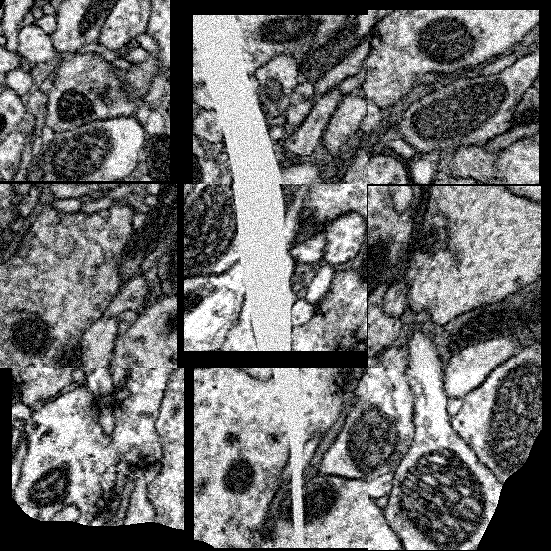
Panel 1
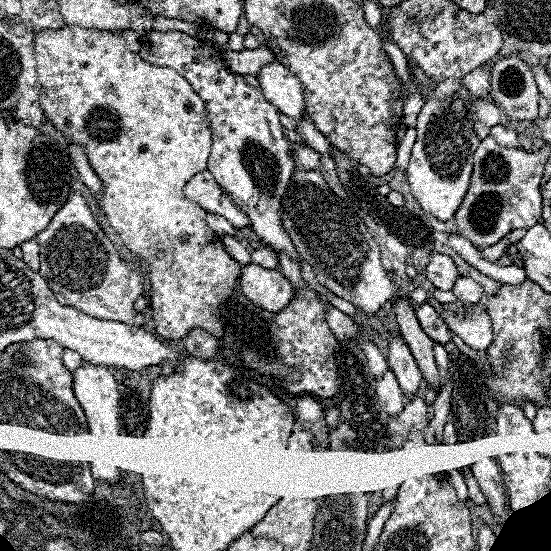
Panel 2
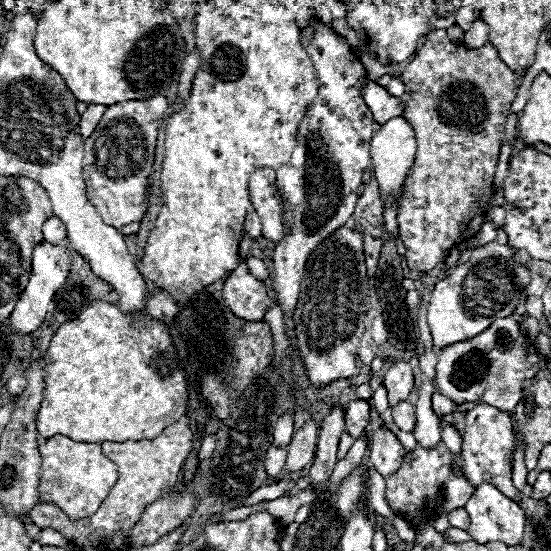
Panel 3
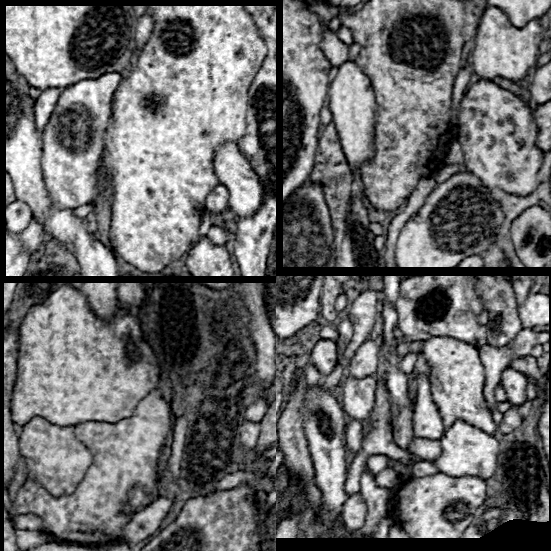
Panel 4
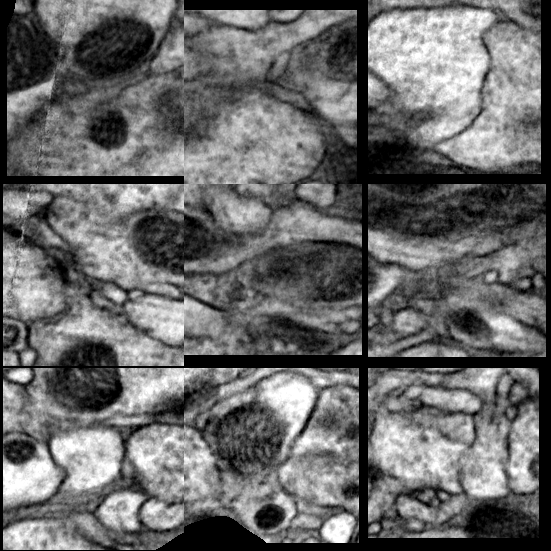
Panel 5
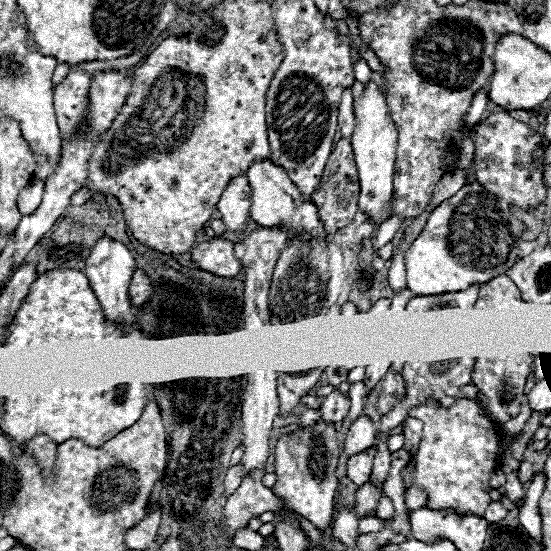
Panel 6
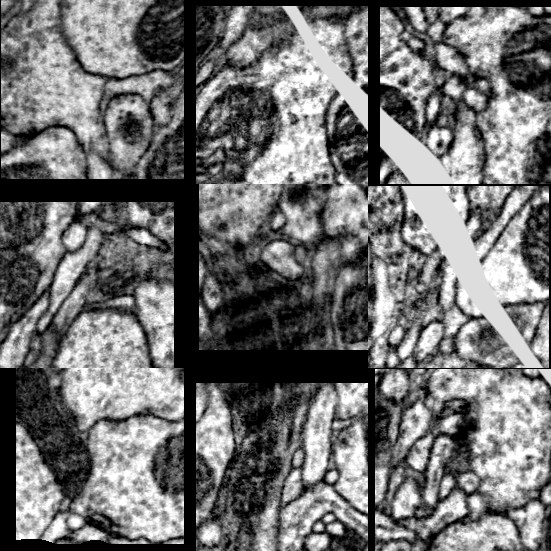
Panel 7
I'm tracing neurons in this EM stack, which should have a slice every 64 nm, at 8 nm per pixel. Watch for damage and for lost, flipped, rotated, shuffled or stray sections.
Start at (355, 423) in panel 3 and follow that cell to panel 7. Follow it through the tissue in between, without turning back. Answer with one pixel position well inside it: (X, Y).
(394, 384)

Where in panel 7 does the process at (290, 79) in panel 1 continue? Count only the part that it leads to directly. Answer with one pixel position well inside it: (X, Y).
(418, 456)

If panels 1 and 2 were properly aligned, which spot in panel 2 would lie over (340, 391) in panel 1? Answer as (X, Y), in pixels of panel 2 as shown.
(138, 235)

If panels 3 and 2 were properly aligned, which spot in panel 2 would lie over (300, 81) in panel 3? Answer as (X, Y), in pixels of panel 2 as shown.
(172, 93)

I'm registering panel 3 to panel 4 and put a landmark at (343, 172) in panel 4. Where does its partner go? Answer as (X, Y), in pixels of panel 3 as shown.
(380, 227)

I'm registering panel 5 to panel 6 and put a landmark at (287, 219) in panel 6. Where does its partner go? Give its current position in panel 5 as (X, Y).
(263, 243)

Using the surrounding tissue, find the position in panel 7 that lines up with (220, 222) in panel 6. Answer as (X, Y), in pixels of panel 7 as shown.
(285, 221)

